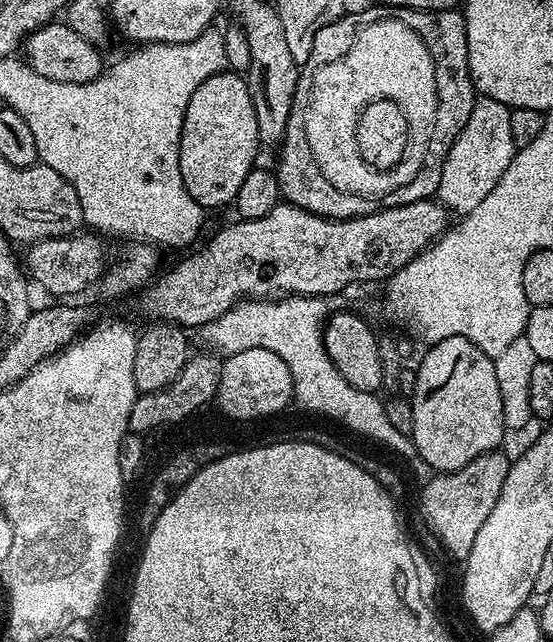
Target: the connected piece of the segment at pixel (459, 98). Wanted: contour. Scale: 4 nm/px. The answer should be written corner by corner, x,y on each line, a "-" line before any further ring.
404,8
404,14
410,16
410,18
404,16
404,20
410,26
418,28
418,32
422,32
424,40
430,46
428,52
430,52
432,82
434,82
434,92
440,94
440,112
434,114
432,133
424,155
424,165
410,183
388,193
386,200
389,205
409,204
415,200
426,200
436,196
438,182
442,178
442,166
446,162
446,154
450,154
450,146
454,146
455,138
458,138
462,132
462,126
466,126
466,118
470,118
470,110
474,110
478,99
478,93
468,69
468,43
463,11
416,12
412,8

